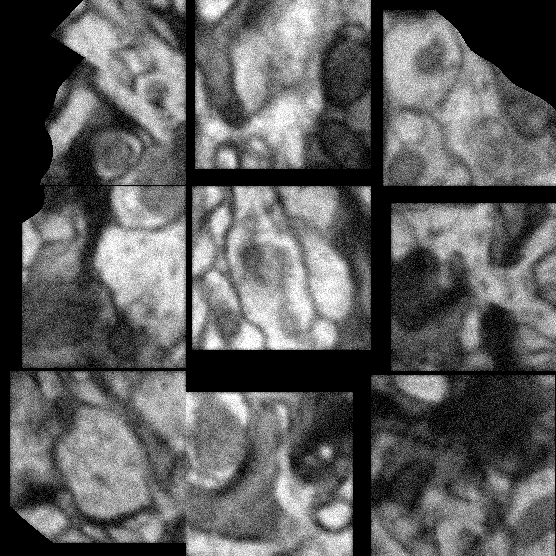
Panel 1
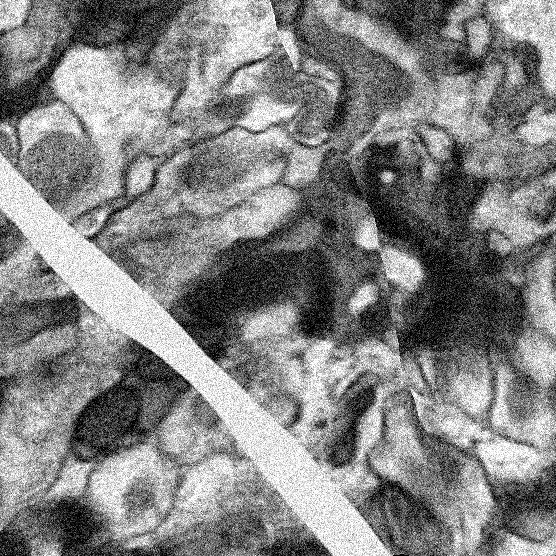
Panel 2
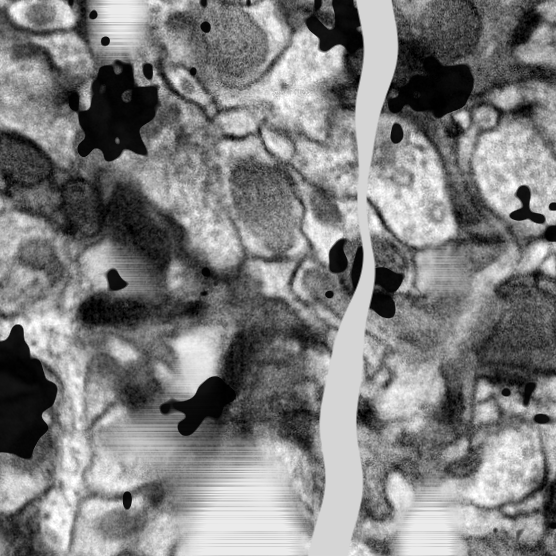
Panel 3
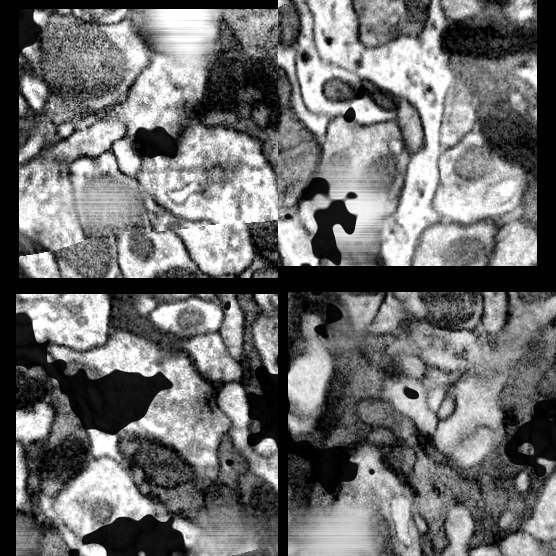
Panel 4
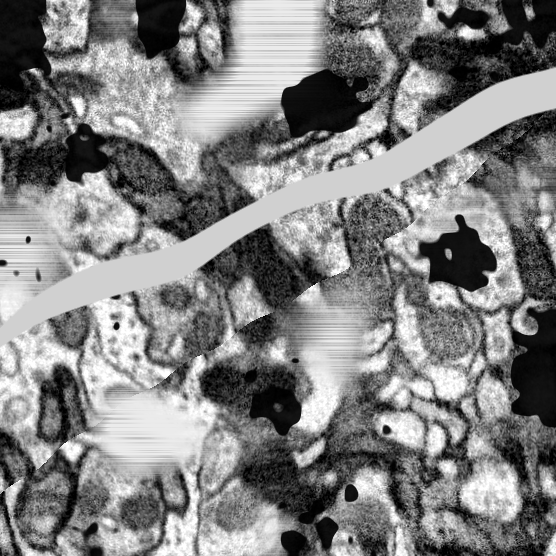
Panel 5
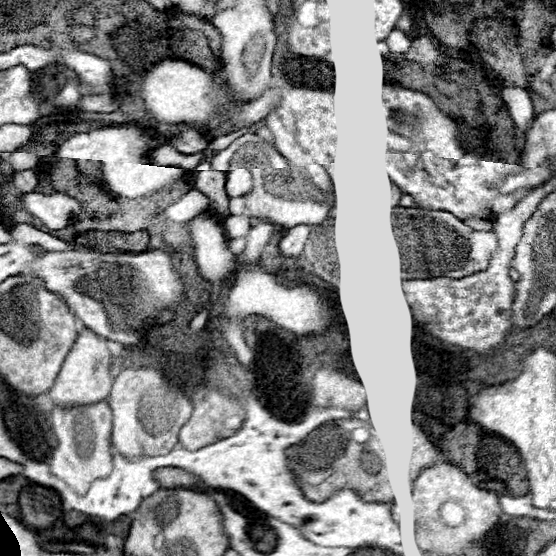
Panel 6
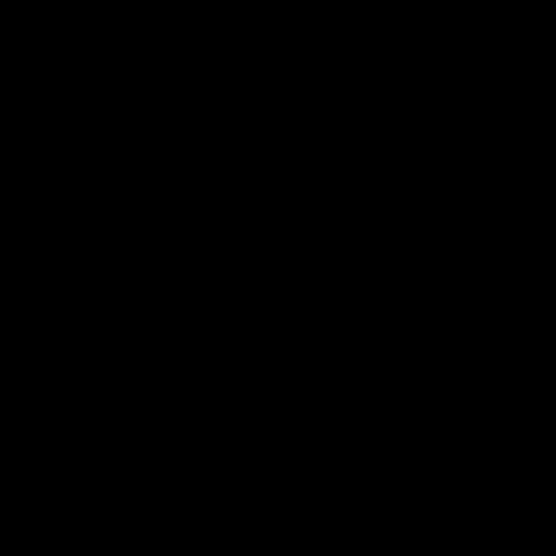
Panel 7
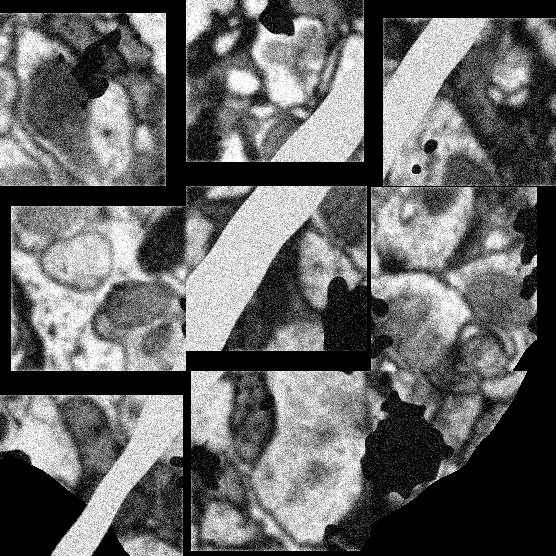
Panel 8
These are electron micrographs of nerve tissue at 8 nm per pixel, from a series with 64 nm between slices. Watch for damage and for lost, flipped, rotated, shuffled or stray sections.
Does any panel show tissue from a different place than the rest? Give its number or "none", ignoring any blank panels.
none

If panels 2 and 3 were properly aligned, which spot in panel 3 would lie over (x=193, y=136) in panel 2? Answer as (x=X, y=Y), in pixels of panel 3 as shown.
(x=286, y=166)

